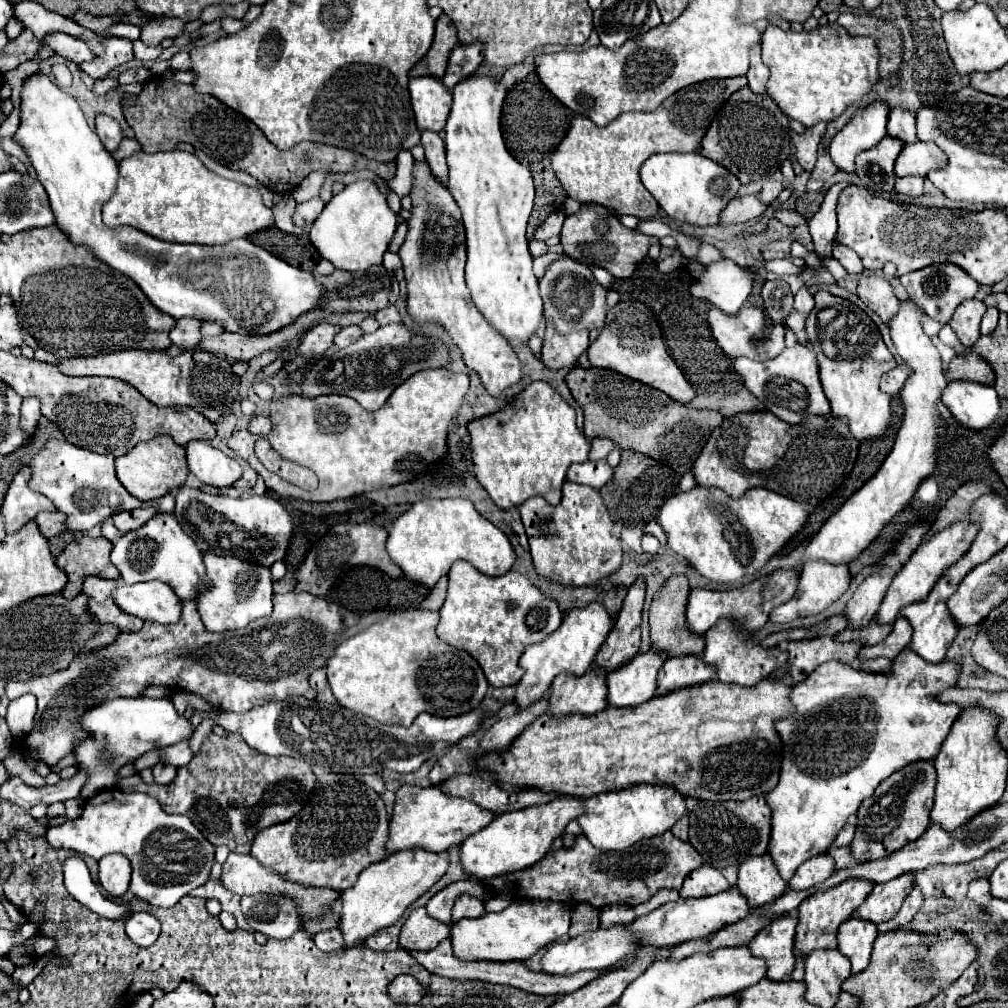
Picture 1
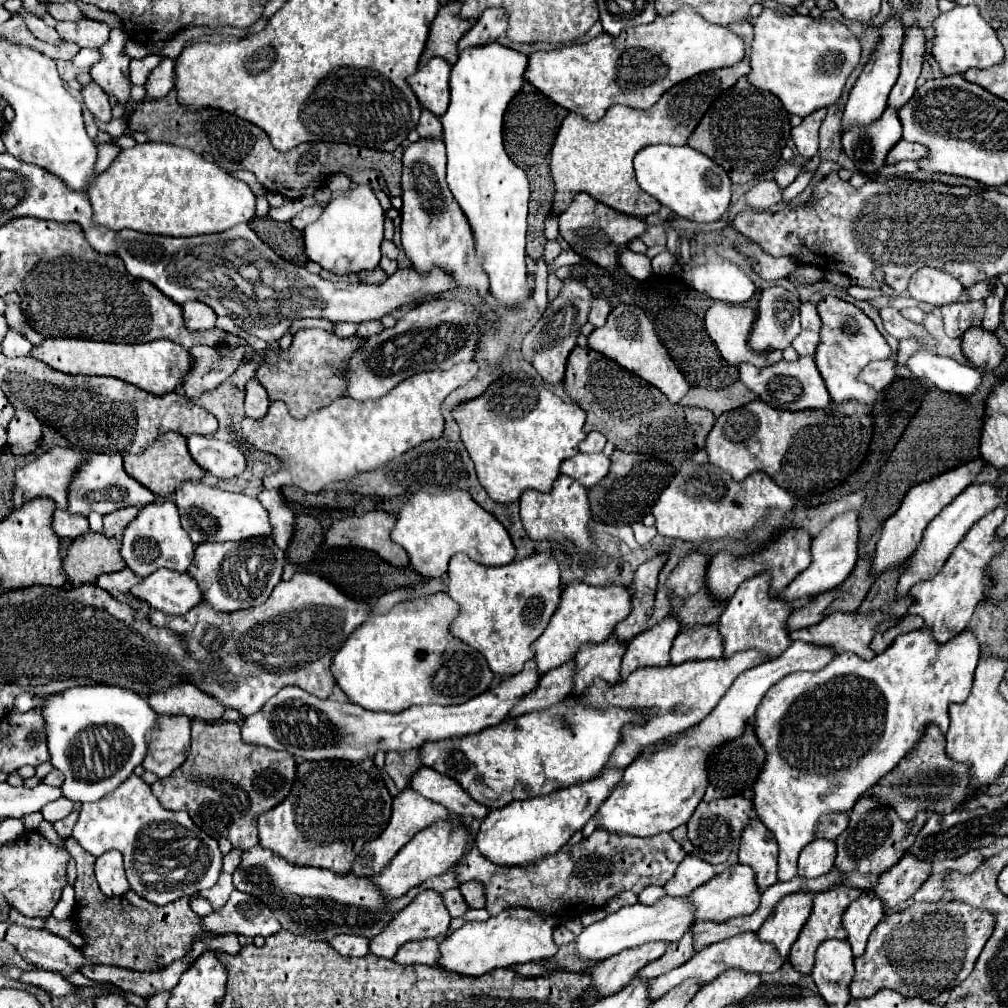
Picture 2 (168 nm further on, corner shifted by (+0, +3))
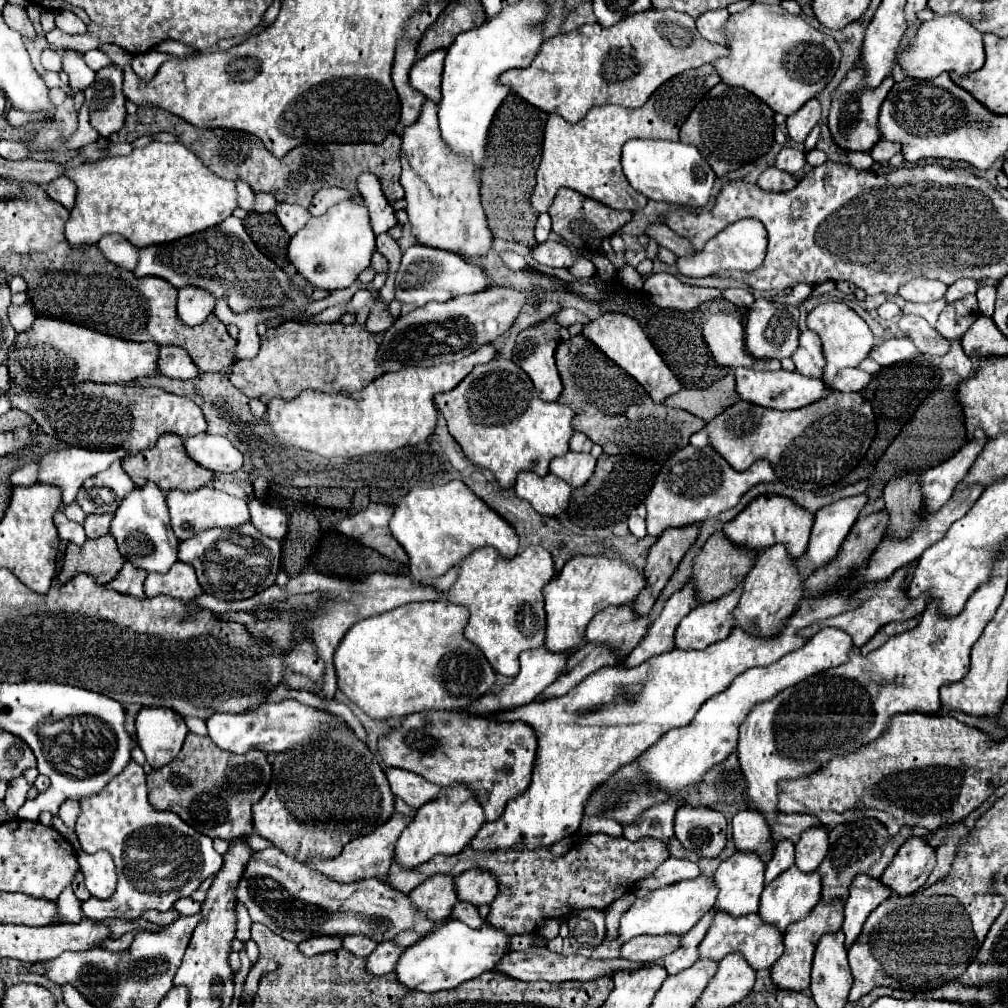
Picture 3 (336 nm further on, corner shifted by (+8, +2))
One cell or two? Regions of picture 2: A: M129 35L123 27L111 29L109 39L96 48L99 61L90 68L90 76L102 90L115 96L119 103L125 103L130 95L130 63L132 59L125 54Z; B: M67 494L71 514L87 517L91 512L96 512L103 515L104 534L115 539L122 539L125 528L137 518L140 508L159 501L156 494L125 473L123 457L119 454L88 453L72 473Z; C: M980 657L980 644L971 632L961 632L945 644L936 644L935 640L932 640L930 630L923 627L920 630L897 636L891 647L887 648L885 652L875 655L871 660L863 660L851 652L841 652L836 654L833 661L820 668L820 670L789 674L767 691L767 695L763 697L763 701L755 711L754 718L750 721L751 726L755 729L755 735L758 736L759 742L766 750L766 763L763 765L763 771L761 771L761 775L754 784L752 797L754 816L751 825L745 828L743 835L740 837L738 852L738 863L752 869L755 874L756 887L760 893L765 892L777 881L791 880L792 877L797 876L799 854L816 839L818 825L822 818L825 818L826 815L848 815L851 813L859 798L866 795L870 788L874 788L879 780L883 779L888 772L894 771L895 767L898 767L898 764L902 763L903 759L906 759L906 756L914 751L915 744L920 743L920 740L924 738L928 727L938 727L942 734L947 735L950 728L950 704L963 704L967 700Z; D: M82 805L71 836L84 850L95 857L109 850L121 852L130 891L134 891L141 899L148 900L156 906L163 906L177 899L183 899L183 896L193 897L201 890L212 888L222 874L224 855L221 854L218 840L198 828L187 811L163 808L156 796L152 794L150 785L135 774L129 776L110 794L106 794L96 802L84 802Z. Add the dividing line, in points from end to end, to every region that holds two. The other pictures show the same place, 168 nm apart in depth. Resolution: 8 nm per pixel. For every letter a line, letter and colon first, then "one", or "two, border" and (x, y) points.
A: one
B: two, border (139, 509), (131, 505), (120, 507), (103, 515)
C: two, border (754, 816), (774, 835), (777, 844), (776, 877), (778, 880)
D: one

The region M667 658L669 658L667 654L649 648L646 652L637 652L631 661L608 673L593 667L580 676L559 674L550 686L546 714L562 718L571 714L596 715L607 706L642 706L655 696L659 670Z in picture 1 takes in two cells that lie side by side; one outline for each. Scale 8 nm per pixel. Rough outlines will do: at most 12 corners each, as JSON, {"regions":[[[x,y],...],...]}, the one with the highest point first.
{"regions":[[[649,648],[606,673],[608,706],[656,694],[667,654]],[[606,673],[559,674],[549,690],[554,718],[608,706]]]}

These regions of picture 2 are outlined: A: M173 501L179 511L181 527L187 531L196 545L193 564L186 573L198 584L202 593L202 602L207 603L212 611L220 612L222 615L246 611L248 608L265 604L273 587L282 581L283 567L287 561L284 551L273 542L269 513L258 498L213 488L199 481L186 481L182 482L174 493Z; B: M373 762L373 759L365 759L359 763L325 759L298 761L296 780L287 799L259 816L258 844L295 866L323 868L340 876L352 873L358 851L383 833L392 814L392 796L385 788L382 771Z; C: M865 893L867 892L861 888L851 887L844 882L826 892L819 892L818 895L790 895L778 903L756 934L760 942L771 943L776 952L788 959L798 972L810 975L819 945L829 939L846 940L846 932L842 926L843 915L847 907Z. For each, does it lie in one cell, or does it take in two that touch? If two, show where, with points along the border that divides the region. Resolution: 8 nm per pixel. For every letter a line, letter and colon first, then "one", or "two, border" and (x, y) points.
A: two, border (271, 537), (263, 536), (261, 538), (241, 539), (239, 541), (203, 541), (196, 545)
B: one
C: two, border (814, 895), (810, 914), (790, 946), (788, 958)

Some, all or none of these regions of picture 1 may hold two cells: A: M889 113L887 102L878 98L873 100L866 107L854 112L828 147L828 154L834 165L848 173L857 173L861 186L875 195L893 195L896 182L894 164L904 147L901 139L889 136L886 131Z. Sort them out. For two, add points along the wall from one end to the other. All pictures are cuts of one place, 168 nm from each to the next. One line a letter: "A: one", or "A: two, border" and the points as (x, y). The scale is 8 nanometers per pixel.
A: two, border (887, 133), (880, 141), (869, 149), (863, 150), (854, 159), (854, 171)

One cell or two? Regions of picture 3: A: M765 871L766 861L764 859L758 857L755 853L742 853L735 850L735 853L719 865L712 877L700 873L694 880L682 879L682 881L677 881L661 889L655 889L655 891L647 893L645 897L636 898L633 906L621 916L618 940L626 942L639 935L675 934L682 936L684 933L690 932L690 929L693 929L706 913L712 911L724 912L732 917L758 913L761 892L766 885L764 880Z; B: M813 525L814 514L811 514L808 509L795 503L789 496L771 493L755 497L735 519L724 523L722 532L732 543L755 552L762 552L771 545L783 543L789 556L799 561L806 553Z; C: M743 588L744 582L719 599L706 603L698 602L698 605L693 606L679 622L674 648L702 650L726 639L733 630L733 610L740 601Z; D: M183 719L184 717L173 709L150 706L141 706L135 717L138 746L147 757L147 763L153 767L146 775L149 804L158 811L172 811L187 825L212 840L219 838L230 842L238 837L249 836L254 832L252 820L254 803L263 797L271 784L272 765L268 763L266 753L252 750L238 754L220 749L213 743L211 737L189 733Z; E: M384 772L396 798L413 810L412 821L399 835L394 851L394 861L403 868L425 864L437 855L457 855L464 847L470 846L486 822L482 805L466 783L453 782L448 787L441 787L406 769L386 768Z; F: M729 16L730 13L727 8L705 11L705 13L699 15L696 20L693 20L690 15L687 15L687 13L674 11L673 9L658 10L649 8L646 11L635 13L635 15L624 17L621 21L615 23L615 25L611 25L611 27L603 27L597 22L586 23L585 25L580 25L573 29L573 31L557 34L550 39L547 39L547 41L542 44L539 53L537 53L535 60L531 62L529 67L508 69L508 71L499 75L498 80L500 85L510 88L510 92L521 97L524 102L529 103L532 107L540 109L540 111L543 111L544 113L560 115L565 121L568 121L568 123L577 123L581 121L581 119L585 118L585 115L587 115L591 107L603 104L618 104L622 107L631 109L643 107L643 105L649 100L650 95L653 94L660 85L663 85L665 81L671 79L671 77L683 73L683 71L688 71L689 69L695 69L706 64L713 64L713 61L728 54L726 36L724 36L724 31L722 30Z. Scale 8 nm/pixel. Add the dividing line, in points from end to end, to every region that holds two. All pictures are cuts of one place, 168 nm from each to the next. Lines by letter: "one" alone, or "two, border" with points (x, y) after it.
A: two, border (713, 876), (718, 889), (713, 907), (714, 910)
B: one
C: one
D: two, border (189, 733), (184, 738), (181, 748), (168, 762), (153, 768)
E: two, border (442, 787), (436, 797), (428, 800), (413, 811)
F: two, border (696, 20), (695, 28), (705, 39), (725, 44)

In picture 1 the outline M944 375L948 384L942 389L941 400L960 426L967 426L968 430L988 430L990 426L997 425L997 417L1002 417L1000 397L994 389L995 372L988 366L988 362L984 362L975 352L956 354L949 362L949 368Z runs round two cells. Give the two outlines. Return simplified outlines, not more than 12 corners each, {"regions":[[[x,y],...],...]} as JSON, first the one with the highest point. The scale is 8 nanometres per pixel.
{"regions":[[[970,351],[954,355],[944,375],[994,386],[988,362]],[[949,381],[941,400],[968,430],[1001,419],[994,386]]]}

